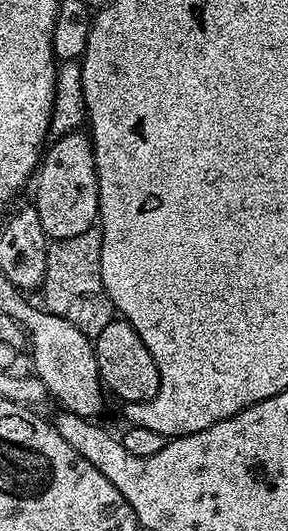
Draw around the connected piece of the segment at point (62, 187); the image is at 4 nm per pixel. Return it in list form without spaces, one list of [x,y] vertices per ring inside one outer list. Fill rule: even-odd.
[[[76,130],[55,138],[45,148],[33,187],[32,205],[40,217],[40,225],[44,225],[47,240],[76,237],[76,233],[84,233],[95,226],[98,223],[100,197],[94,146],[90,144],[89,134]]]

